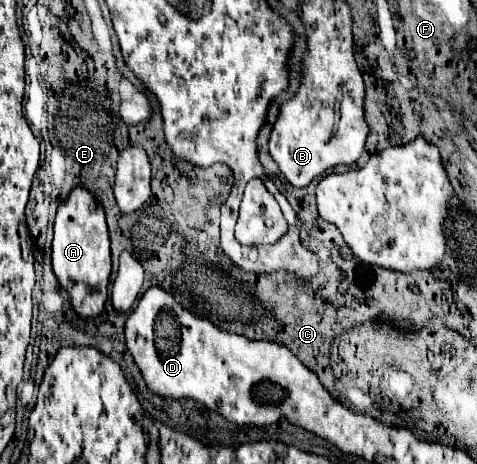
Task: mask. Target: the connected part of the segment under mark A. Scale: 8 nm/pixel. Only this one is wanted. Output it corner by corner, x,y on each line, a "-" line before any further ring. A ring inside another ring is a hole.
76,188
66,202
60,204
54,222
52,268
58,284
70,296
72,310
84,320
96,320
104,314
108,300
108,284
112,272
110,240
102,206
84,188

